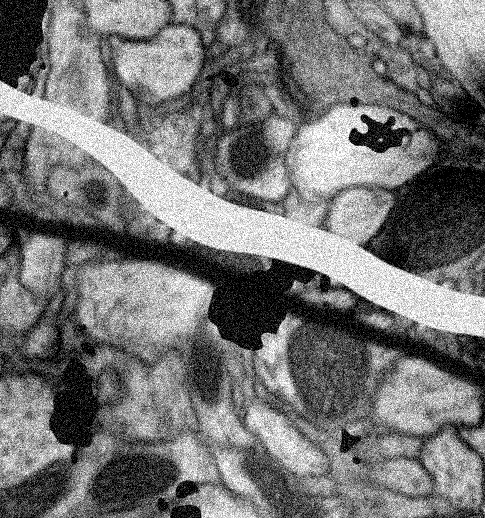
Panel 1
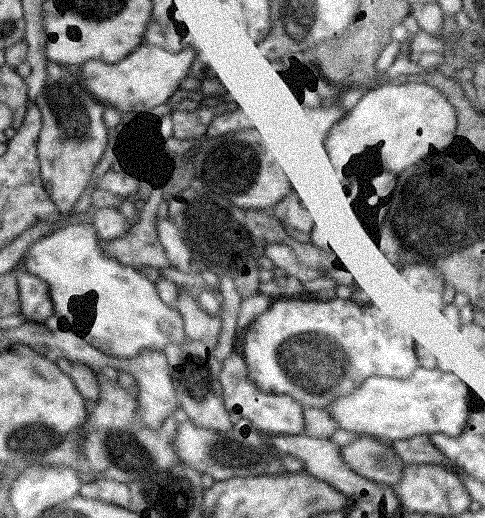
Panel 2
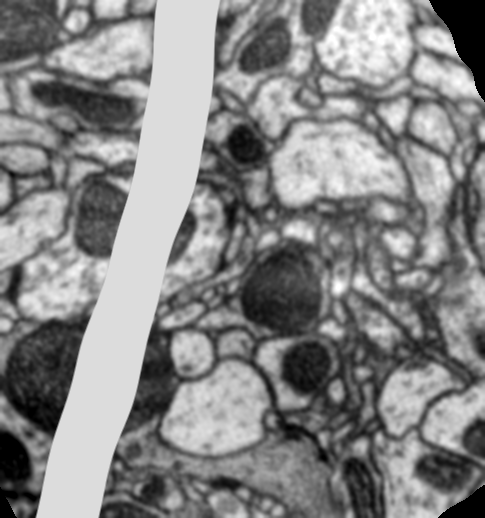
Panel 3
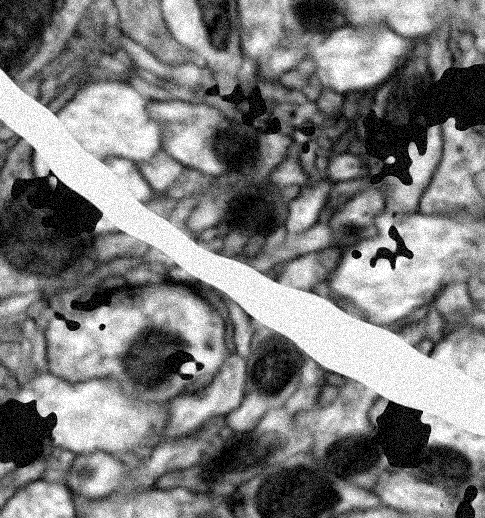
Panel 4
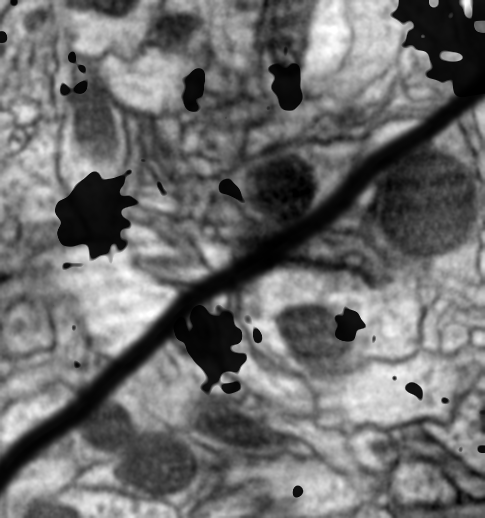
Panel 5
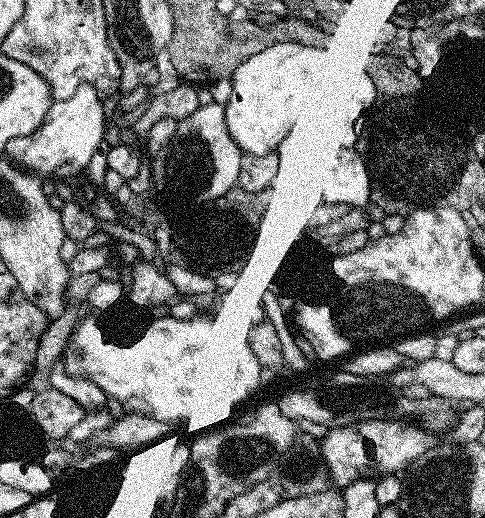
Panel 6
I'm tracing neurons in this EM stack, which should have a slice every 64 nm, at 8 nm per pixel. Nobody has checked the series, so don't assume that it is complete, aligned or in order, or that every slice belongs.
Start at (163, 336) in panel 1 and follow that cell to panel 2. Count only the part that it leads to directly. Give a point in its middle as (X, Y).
(111, 307)

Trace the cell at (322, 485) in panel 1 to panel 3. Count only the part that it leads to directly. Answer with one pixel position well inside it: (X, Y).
(67, 123)

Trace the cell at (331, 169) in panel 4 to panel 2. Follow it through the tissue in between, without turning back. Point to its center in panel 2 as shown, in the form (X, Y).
(125, 185)

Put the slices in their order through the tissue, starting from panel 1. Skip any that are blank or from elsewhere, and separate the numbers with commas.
1, 3, 6, 2, 5, 4

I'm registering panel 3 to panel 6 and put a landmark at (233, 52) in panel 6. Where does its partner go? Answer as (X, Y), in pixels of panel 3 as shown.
(262, 455)

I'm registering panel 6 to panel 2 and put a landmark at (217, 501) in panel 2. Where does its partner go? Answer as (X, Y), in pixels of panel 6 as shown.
(348, 447)

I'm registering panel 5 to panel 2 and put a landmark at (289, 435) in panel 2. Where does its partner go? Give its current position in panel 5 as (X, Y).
(304, 423)

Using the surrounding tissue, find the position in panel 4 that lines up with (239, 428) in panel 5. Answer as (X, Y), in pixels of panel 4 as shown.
(219, 464)

